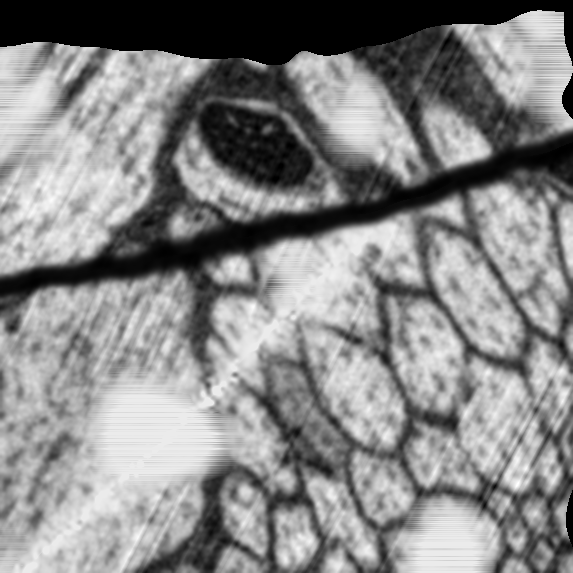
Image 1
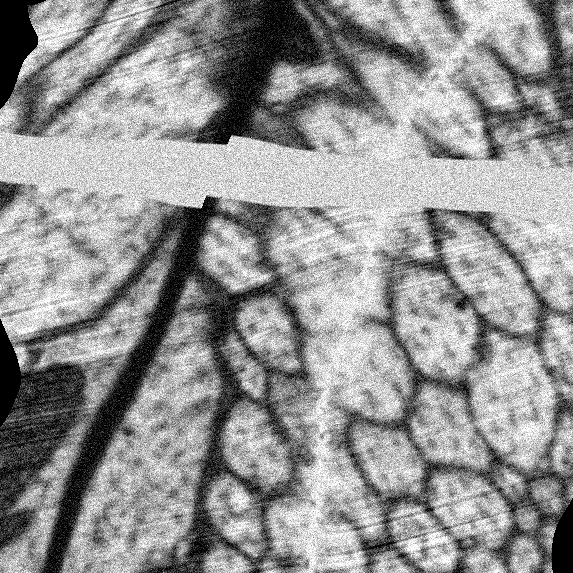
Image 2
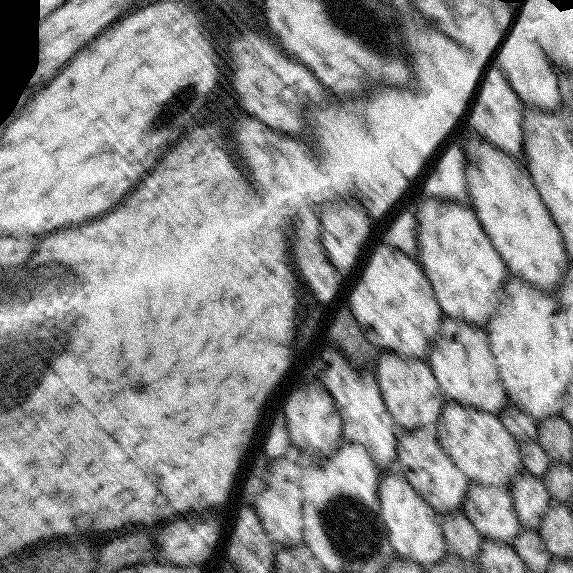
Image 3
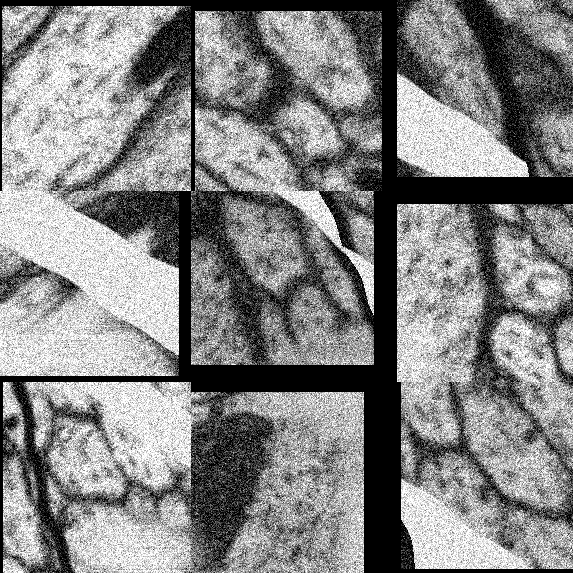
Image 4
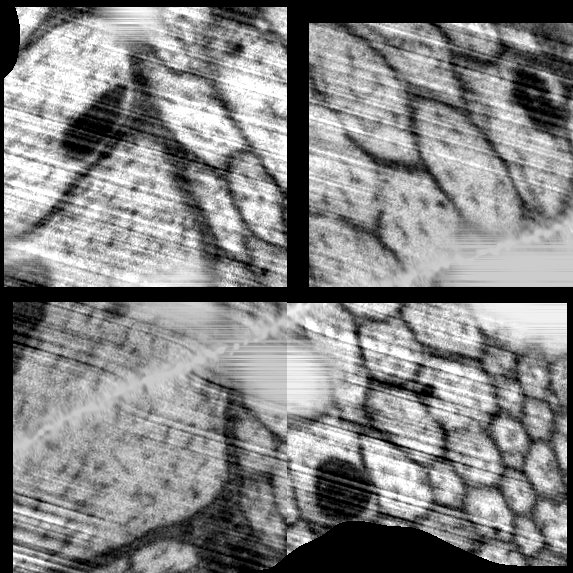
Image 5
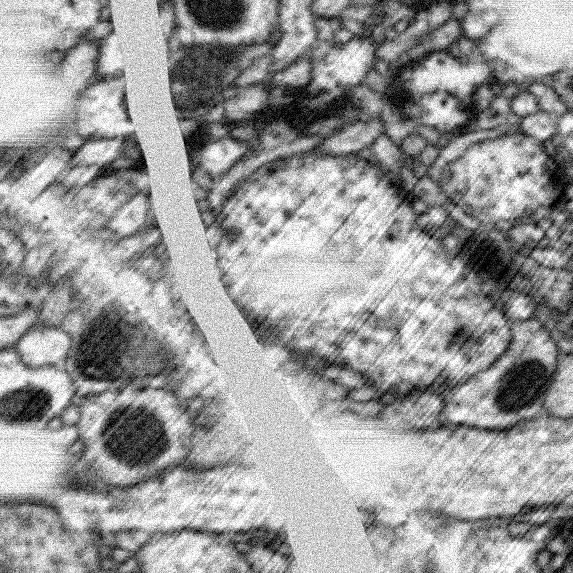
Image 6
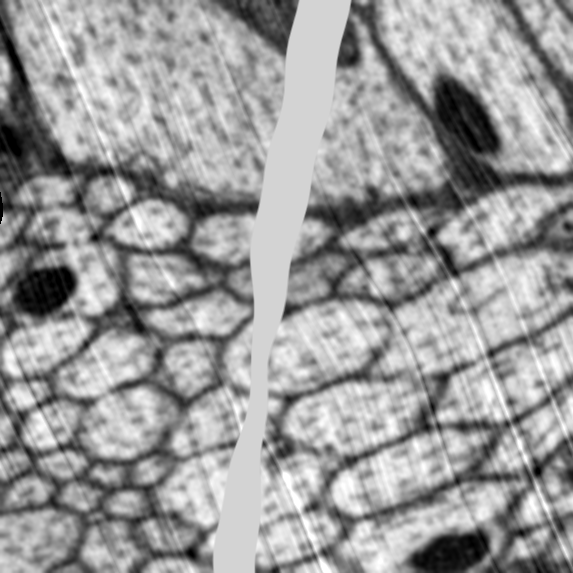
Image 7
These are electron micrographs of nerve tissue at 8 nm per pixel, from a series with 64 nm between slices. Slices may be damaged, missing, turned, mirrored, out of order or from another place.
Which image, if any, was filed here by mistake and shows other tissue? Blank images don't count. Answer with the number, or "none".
6

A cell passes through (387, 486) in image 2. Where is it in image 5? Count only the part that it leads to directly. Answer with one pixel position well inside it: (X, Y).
(394, 353)

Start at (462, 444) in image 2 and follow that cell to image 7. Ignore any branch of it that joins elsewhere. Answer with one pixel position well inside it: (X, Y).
(220, 419)

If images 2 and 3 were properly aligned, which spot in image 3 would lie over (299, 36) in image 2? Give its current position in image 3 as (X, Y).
(390, 40)

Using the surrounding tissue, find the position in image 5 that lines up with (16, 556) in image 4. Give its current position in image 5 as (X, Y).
(352, 425)

